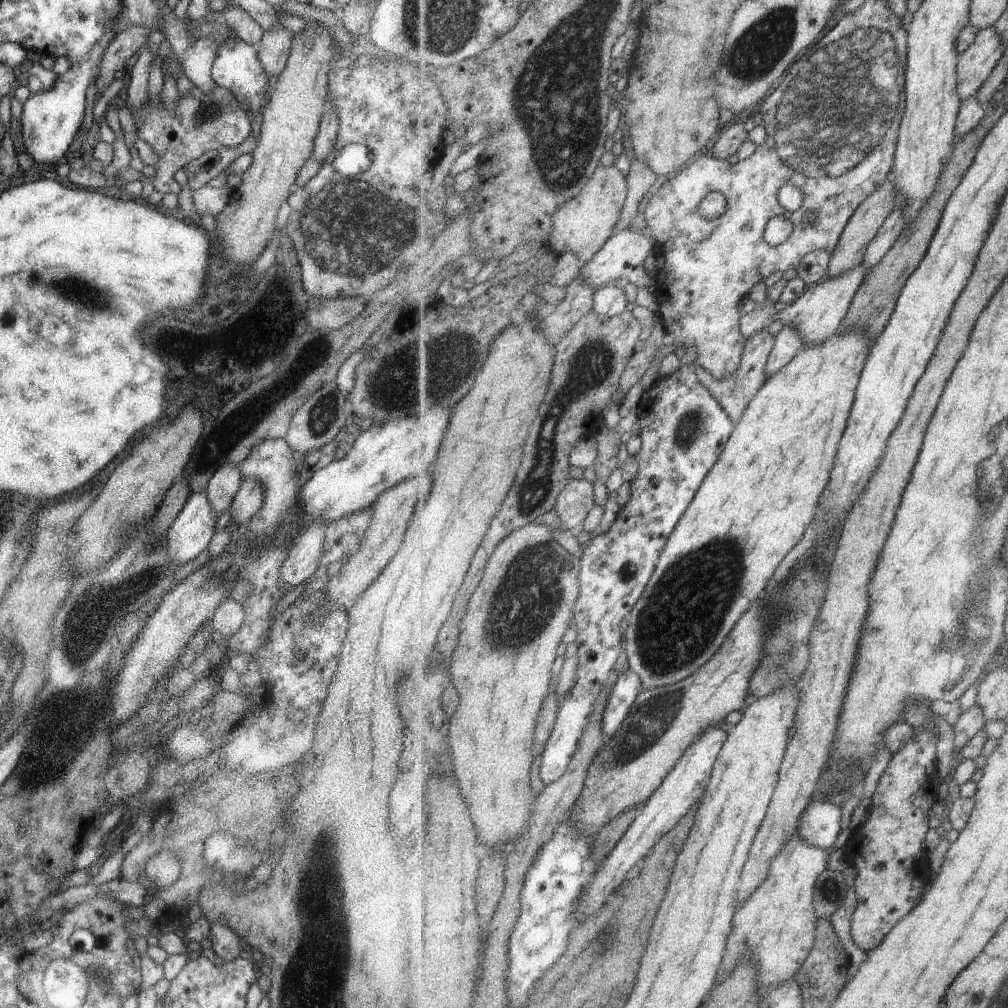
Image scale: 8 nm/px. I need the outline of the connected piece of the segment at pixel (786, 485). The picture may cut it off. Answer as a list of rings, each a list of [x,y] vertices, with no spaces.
[[[854,329],[843,335],[838,332],[826,343],[816,347],[803,348],[800,353],[786,367],[783,367],[772,379],[767,381],[759,391],[759,394],[747,407],[746,414],[736,425],[734,434],[727,441],[725,450],[719,457],[718,463],[710,470],[710,474],[703,481],[698,494],[695,495],[690,507],[685,511],[682,519],[677,523],[675,530],[671,533],[667,546],[661,551],[657,566],[646,591],[641,596],[639,604],[635,606],[631,617],[628,618],[628,627],[625,629],[627,636],[627,653],[625,654],[625,667],[641,678],[641,688],[654,689],[664,687],[673,683],[681,682],[683,679],[695,674],[702,666],[705,666],[719,650],[721,650],[726,638],[734,630],[739,619],[750,610],[752,605],[762,596],[770,580],[774,578],[775,571],[786,559],[786,556],[802,542],[807,528],[816,519],[820,506],[820,499],[828,488],[831,474],[834,470],[835,461],[838,456],[839,445],[846,431],[852,408],[856,399],[858,384],[866,367],[869,355],[868,338],[866,329]]]

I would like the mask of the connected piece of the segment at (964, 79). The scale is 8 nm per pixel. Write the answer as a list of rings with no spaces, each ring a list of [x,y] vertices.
[[[994,27],[979,30],[976,41],[958,58],[958,96],[961,102],[979,92],[1003,58],[1005,48]]]

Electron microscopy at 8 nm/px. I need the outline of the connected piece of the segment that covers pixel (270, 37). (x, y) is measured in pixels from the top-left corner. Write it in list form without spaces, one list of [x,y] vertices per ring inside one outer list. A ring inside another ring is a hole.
[[[279,22],[271,28],[262,32],[260,42],[255,46],[257,58],[263,66],[265,74],[275,81],[282,68],[287,62],[291,44],[295,34],[284,28]]]

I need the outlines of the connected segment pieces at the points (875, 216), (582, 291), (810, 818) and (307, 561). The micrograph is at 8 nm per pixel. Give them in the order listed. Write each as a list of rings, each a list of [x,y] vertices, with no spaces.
[[[891,176],[851,217],[850,223],[847,224],[842,232],[842,238],[839,239],[838,246],[830,254],[830,265],[826,279],[837,279],[840,276],[853,272],[862,264],[867,247],[870,246],[872,240],[878,235],[879,229],[886,223],[887,217],[894,211],[895,203],[896,190]]]
[[[579,274],[566,288],[566,295],[557,306],[543,308],[539,314],[543,317],[547,340],[559,345],[571,328],[594,310],[595,294],[596,289],[591,288]]]
[[[812,800],[800,820],[798,834],[811,846],[830,852],[841,834],[841,816],[841,807]]]
[[[311,522],[307,528],[299,533],[299,540],[294,548],[289,550],[286,560],[281,566],[280,578],[285,586],[295,586],[304,579],[312,579],[320,566],[320,556],[323,552],[323,538],[325,528],[329,522]]]

